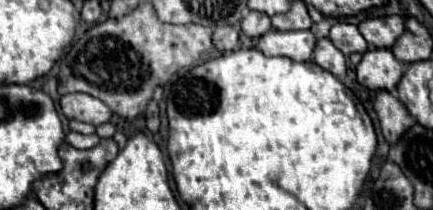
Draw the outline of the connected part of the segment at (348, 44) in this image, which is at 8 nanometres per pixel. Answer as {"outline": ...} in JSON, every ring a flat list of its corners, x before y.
{"outline":[[336,23,332,25,330,33,328,33,328,39,344,53,344,55,350,55,350,53,364,53,368,51,368,43,364,41,364,37,360,35,358,27,352,25,352,23]]}

